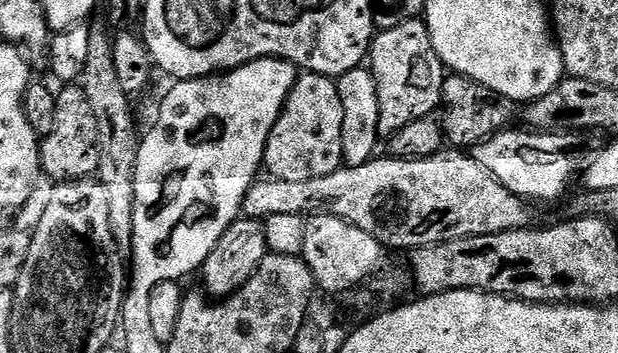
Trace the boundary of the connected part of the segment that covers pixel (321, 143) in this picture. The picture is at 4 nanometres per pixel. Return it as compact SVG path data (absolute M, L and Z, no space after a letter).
M304 71L283 104L281 114L267 139L263 155L266 175L281 182L309 182L309 178L325 178L325 174L333 174L338 168L344 167L341 142L343 125L344 111L336 81L330 76Z

